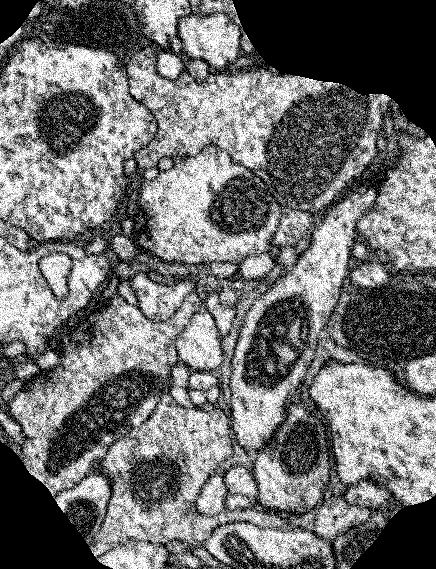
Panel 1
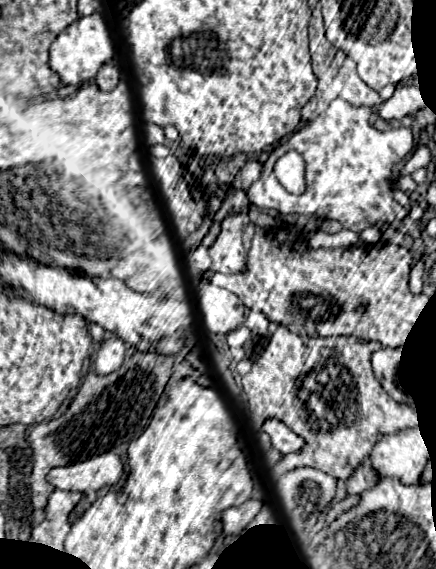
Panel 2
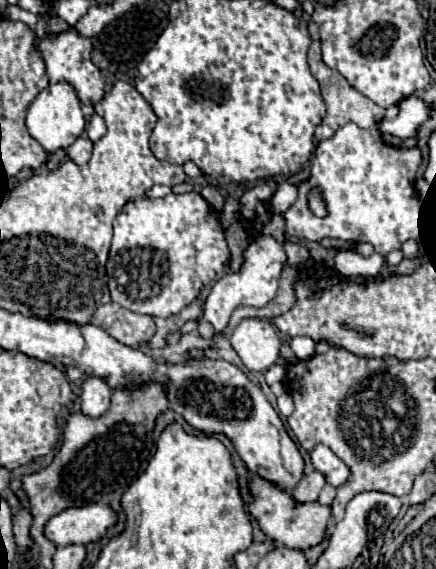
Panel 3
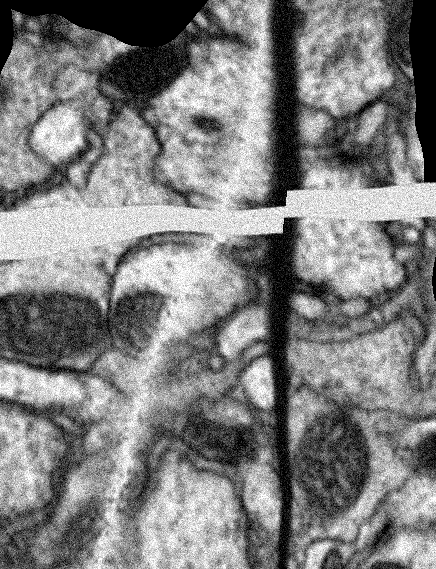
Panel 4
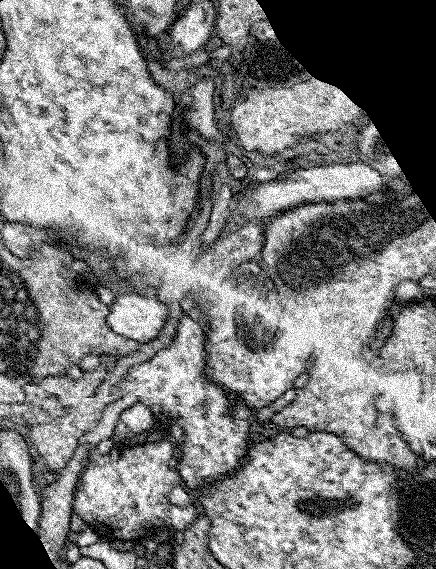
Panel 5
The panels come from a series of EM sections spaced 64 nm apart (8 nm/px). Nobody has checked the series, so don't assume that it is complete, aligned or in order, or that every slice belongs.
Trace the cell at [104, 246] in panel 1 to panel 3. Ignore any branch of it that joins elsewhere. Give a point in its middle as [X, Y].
[287, 194]

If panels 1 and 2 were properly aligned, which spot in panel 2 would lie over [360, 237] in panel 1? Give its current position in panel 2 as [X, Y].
[92, 327]

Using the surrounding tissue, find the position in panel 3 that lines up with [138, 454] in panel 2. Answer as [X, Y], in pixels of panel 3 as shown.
[142, 501]

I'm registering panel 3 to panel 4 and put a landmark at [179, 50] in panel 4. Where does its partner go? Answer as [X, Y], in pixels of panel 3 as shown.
[159, 10]

